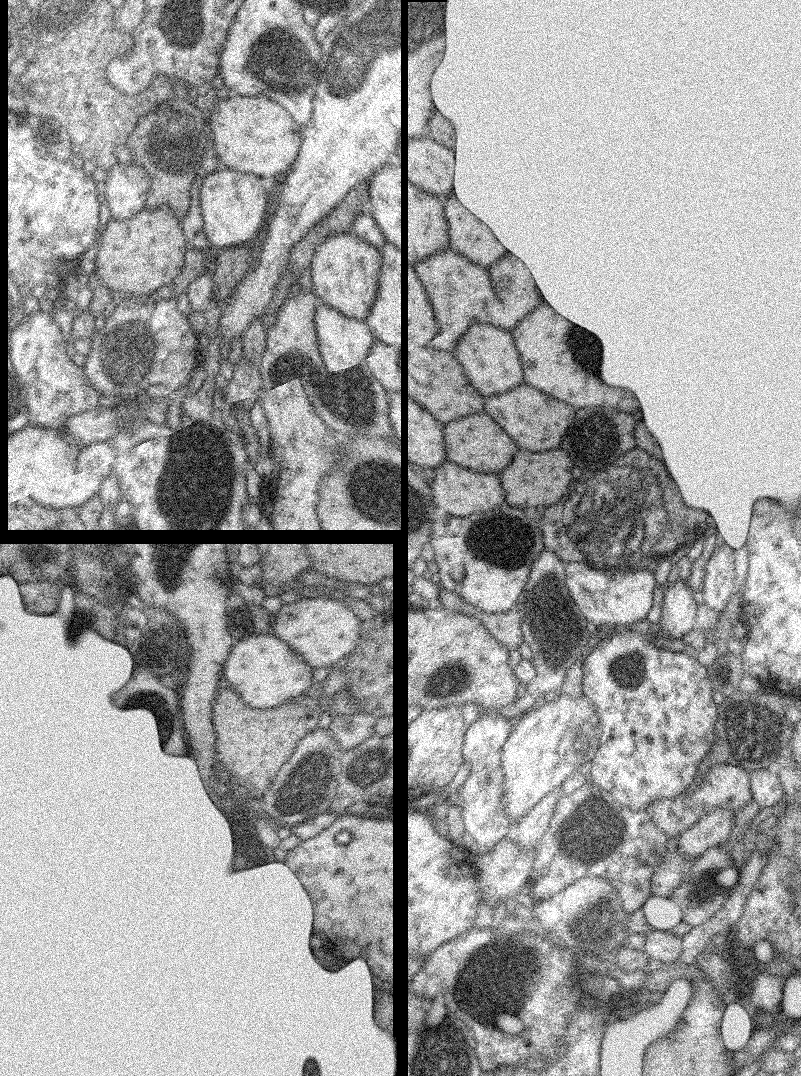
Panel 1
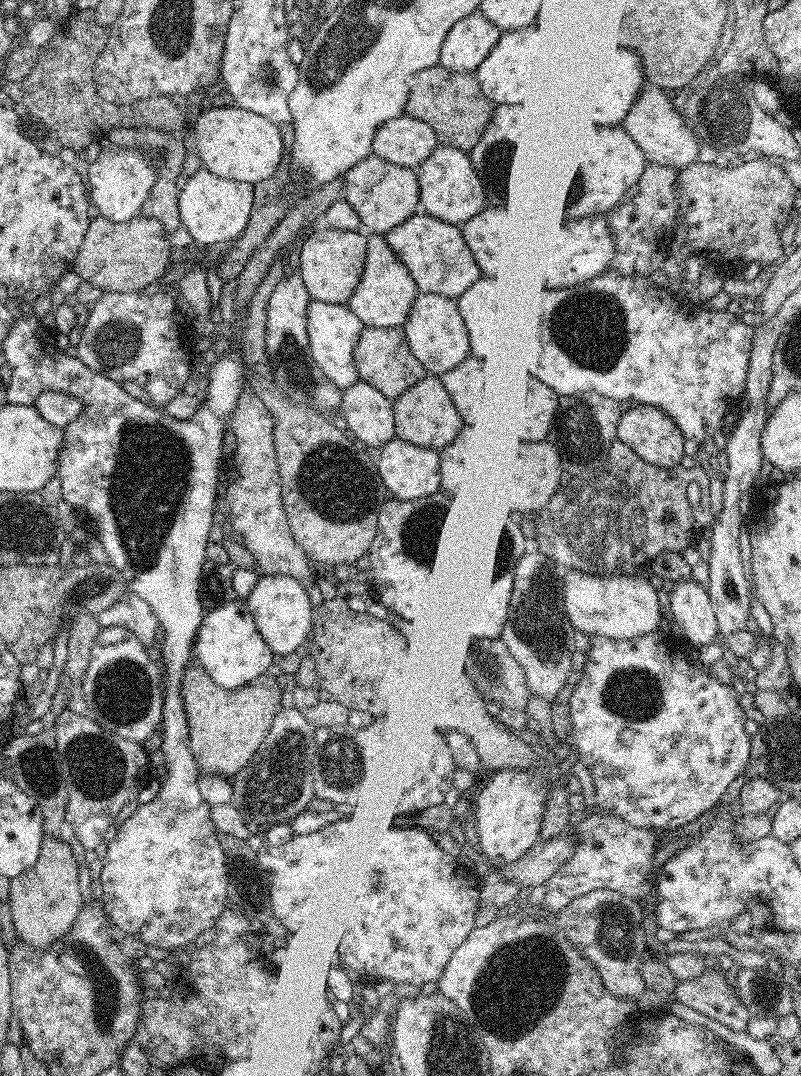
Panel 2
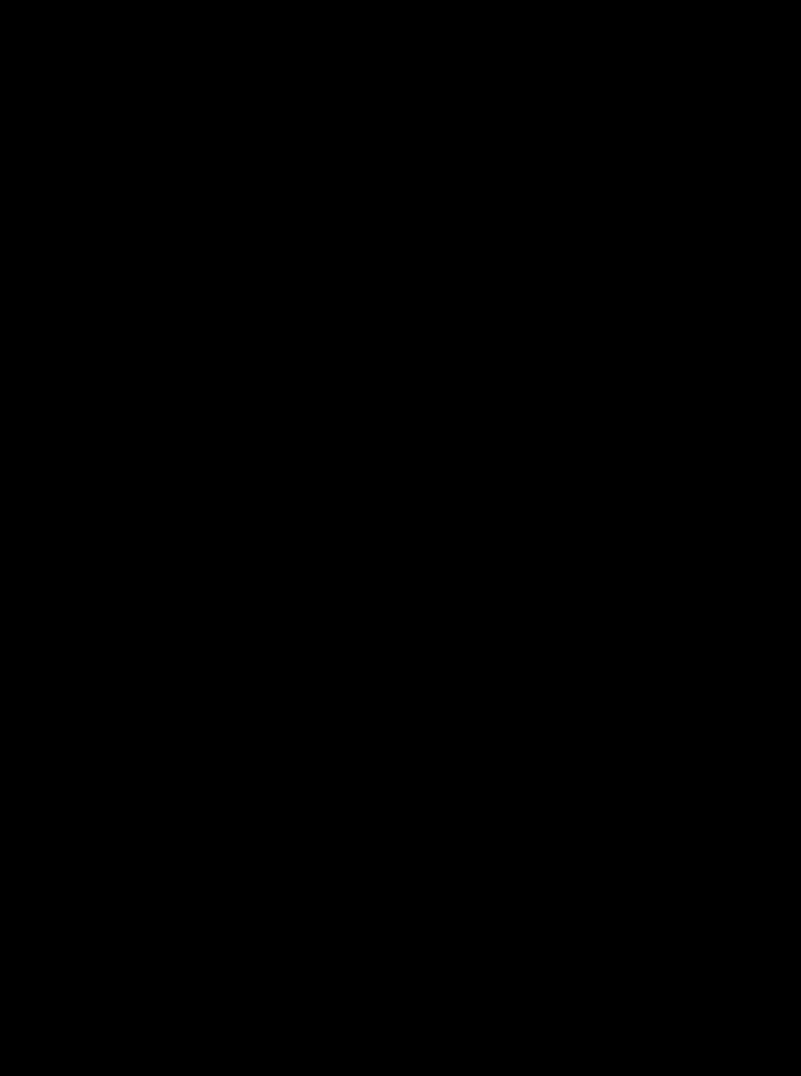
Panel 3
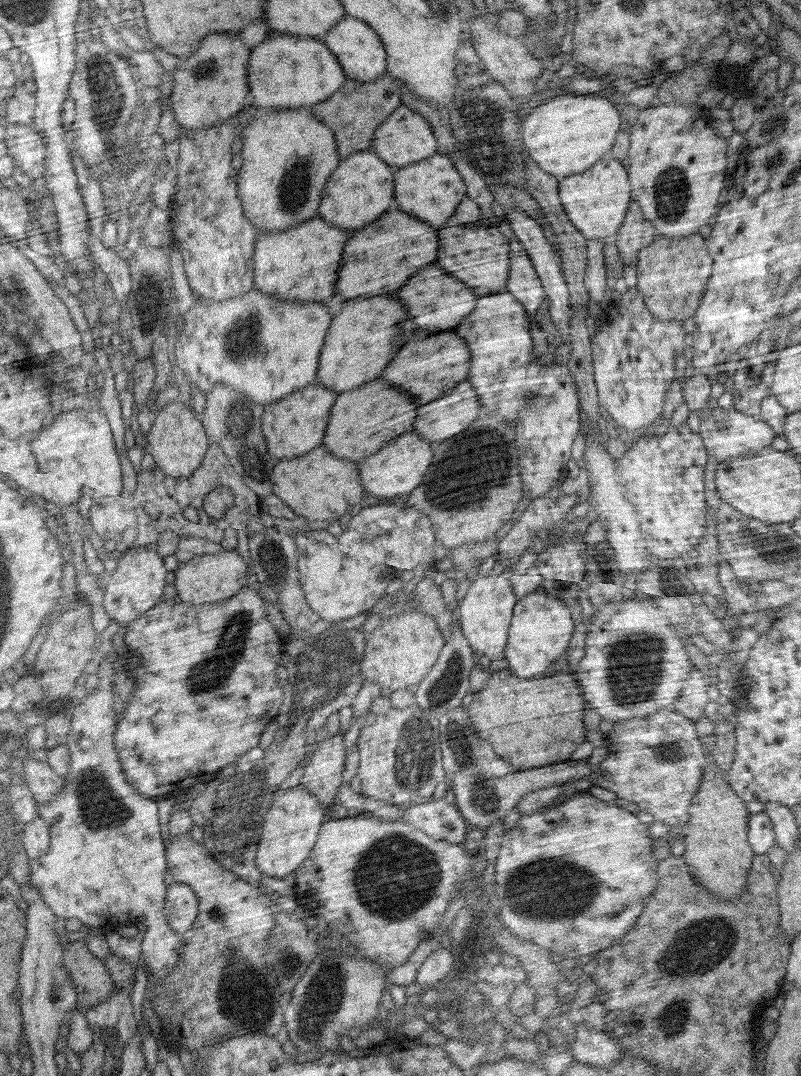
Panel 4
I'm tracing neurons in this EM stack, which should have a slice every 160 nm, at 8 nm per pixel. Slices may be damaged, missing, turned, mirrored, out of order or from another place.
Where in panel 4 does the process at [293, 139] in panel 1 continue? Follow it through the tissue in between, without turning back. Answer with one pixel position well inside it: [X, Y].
[566, 136]

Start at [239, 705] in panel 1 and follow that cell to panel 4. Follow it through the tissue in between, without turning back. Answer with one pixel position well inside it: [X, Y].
[528, 722]

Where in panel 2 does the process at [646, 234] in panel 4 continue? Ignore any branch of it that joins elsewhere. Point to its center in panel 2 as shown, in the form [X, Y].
[167, 155]

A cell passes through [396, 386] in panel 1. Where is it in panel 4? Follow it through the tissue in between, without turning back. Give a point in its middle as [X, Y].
[543, 405]

